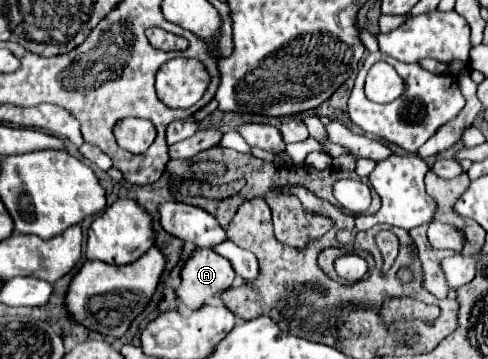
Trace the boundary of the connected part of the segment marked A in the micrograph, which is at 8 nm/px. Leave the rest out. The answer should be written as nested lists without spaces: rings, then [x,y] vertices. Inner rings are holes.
[[[197,250],[181,270],[181,286],[177,296],[191,310],[199,310],[209,298],[231,288],[235,270],[231,262],[213,250]]]

